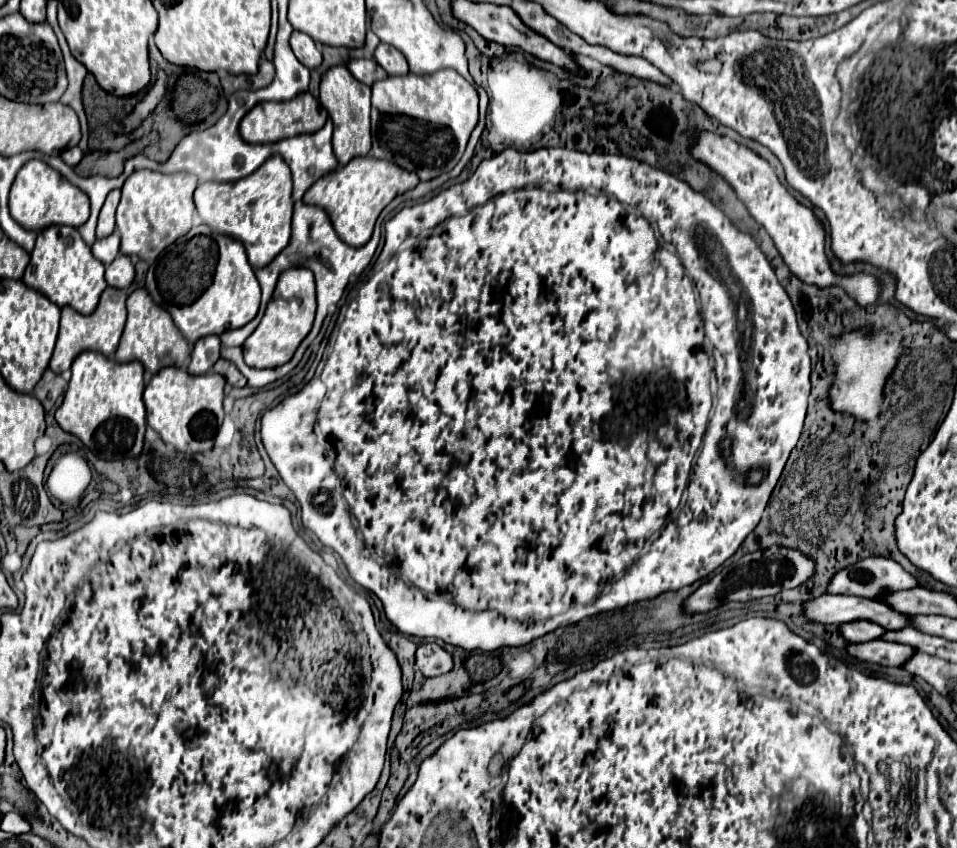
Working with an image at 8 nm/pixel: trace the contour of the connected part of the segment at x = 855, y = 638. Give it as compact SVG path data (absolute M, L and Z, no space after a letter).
M858 620L856 624L846 624L846 626L840 626L840 632L842 636L848 640L848 642L854 642L854 644L860 644L860 642L872 642L872 640L880 640L886 630L872 624L872 622L864 622L864 620Z

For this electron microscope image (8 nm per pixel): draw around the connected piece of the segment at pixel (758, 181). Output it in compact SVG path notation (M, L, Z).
M712 132L696 134L696 144L692 148L692 154L696 156L696 160L706 162L712 170L716 170L720 176L724 176L724 180L728 180L734 186L738 198L746 204L746 208L756 218L756 222L760 222L766 228L766 232L772 236L776 248L780 250L782 258L786 262L786 266L802 282L816 284L820 288L832 286L832 284L848 288L848 292L852 292L852 298L860 306L870 306L870 304L878 302L880 292L882 292L882 284L874 274L858 272L858 274L852 274L852 276L840 276L832 270L830 258L824 252L824 248L826 248L826 228L824 228L824 224L816 218L812 208L802 206L786 190L786 186L780 184L776 172L772 170L772 166L764 158L754 154L750 148L740 146L732 138L716 136Z

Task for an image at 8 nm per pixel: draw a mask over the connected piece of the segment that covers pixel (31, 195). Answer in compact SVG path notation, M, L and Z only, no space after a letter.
M30 160L20 168L12 184L10 214L20 226L28 230L44 230L46 226L54 226L54 224L78 228L90 216L90 200L80 188L70 184L52 166L44 164L42 160Z

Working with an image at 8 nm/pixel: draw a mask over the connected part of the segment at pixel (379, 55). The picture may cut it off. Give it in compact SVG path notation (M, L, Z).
M380 44L380 46L376 48L376 52L374 52L374 58L376 58L376 62L378 62L390 76L408 74L408 72L410 72L404 54L402 54L398 48L394 48L394 46Z

